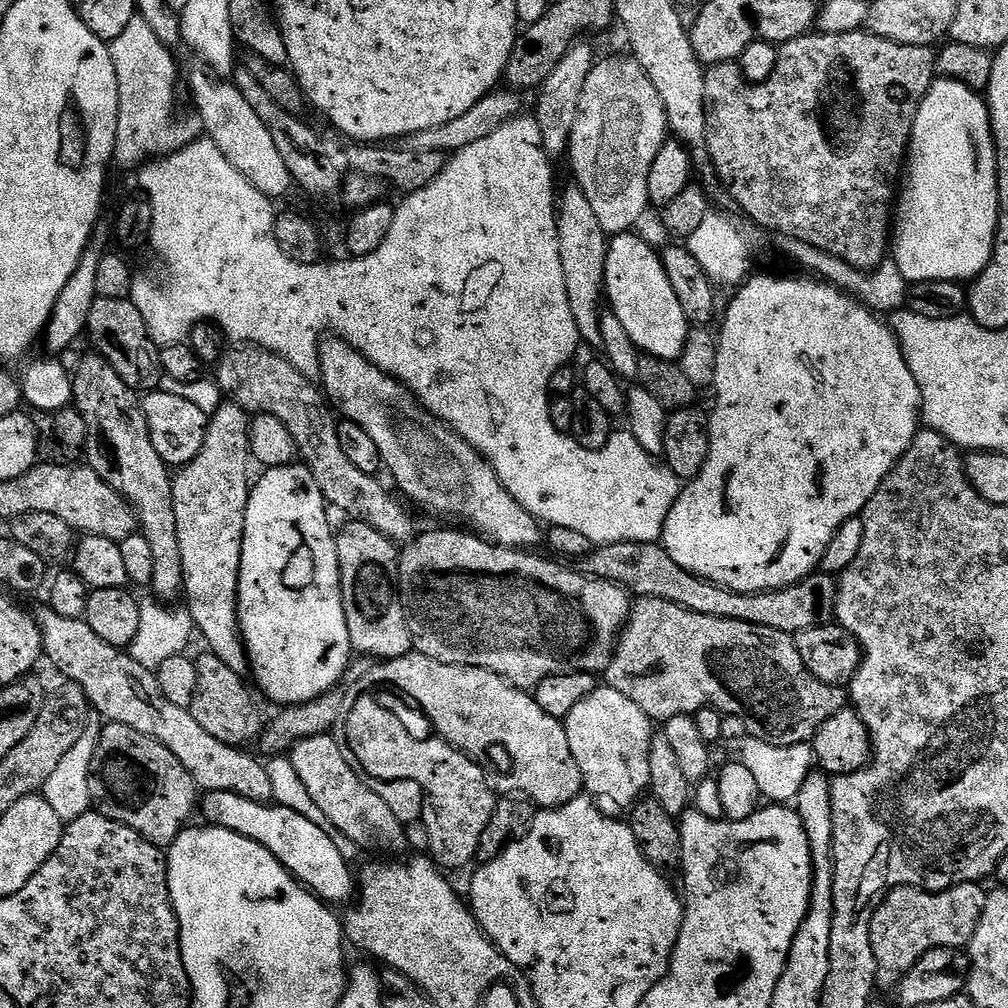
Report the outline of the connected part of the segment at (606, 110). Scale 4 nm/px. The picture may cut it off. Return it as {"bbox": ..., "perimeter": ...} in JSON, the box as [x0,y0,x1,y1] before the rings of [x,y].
{"bbox":[566,54,668,234],"perimeter":[[[628,54],[597,59],[586,78],[586,86],[582,86],[582,98],[578,102],[566,160],[572,163],[575,187],[580,188],[590,202],[598,218],[598,226],[602,226],[606,234],[632,232],[635,224],[643,218],[644,211],[649,211],[646,178],[650,176],[650,166],[654,166],[654,158],[658,158],[658,150],[662,150],[668,135],[668,119],[662,98],[658,98],[654,82],[646,78],[646,70],[642,70],[640,63]]]}

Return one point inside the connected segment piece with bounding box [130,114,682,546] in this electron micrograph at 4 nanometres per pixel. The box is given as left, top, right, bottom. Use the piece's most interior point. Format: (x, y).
(465, 303)

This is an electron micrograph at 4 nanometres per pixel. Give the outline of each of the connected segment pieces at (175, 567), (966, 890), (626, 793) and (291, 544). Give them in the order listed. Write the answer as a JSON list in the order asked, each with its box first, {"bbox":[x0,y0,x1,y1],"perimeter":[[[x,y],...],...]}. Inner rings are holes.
[{"bbox":[72,354,184,602],"perimeter":[[[91,354],[80,365],[72,376],[72,404],[80,411],[82,418],[86,418],[88,427],[88,439],[90,441],[86,449],[87,467],[93,468],[119,496],[128,501],[136,514],[138,532],[143,535],[150,544],[152,557],[154,557],[154,574],[151,582],[151,591],[164,602],[176,602],[181,599],[184,591],[184,571],[182,570],[182,550],[178,546],[178,522],[174,522],[174,498],[172,497],[173,473],[169,465],[154,450],[154,442],[150,442],[150,426],[146,422],[146,414],[141,397],[132,391],[122,378],[118,378],[114,366],[106,362],[103,356]]]},{"bbox":[870,884,988,989],"perimeter":[[[959,884],[945,892],[902,886],[889,892],[870,922],[870,942],[876,959],[876,982],[881,989],[895,989],[900,979],[931,948],[963,949],[974,938],[988,892],[980,884]]]},{"bbox":[562,686,654,809],"perimeter":[[[597,686],[586,698],[582,698],[582,702],[578,702],[578,706],[574,706],[574,710],[570,710],[562,723],[574,762],[578,762],[578,770],[582,770],[584,787],[593,797],[601,801],[609,800],[627,809],[649,791],[650,742],[654,735],[654,724],[646,714],[642,714],[642,710],[638,710],[638,706],[634,706],[634,702],[630,702],[630,698],[626,698],[626,694],[618,694],[618,690],[607,686]]]},{"bbox":[238,462,354,706],"perimeter":[[[303,462],[287,464],[281,468],[269,468],[259,473],[260,481],[251,485],[246,506],[246,522],[244,523],[244,541],[242,542],[242,562],[240,563],[240,581],[238,582],[238,618],[240,619],[240,636],[244,639],[244,650],[248,653],[248,663],[251,675],[256,675],[255,687],[265,692],[276,706],[289,704],[301,704],[310,702],[322,694],[333,691],[339,680],[345,679],[348,665],[354,659],[354,649],[350,642],[350,630],[346,626],[346,610],[342,602],[342,590],[340,589],[340,563],[338,562],[338,550],[336,549],[336,537],[334,527],[328,521],[329,505],[324,499],[322,490]]]}]

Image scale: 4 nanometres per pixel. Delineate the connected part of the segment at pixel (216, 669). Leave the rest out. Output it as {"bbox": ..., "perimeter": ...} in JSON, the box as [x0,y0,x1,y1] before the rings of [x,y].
{"bbox":[190,650,266,746],"perimeter":[[[204,650],[201,656],[197,655],[195,662],[198,670],[198,690],[194,694],[190,711],[198,726],[202,726],[206,734],[214,734],[218,742],[248,746],[251,740],[252,743],[259,741],[266,720],[265,717],[260,717],[260,708],[252,697],[253,689],[244,685],[245,677],[230,670],[230,666],[226,666],[226,662],[222,662],[222,658],[218,658],[211,650]]]}

